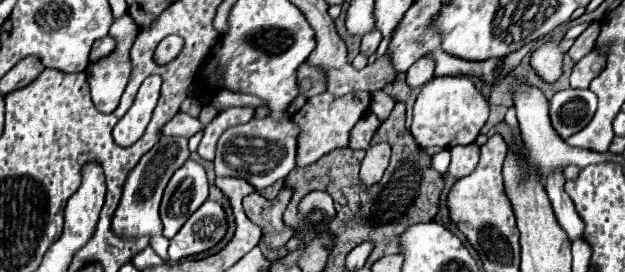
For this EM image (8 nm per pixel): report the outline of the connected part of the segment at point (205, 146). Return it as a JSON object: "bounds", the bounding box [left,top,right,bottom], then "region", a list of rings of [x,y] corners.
{"bounds":[198,107,254,161],"region":[[[230,107],[226,111],[218,113],[210,121],[210,125],[206,125],[206,129],[204,129],[204,137],[202,137],[200,145],[198,145],[198,153],[202,153],[200,157],[212,161],[214,155],[208,155],[208,153],[214,153],[216,141],[220,139],[220,135],[226,129],[230,129],[230,127],[236,127],[240,123],[248,123],[252,119],[252,115],[254,115],[254,109],[252,107]]]}

